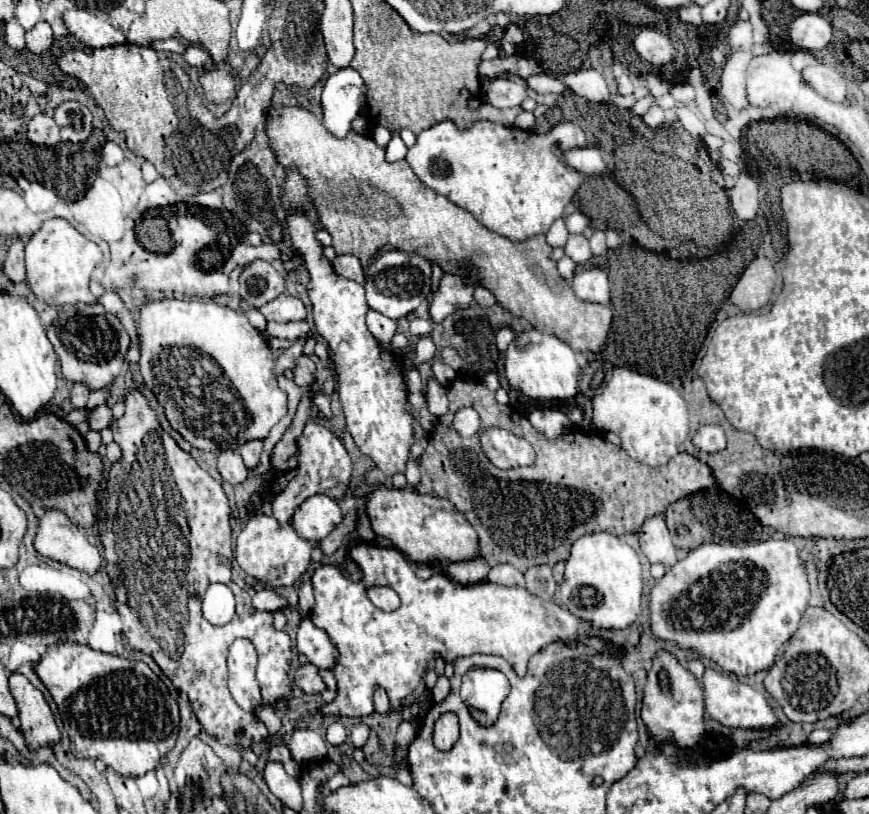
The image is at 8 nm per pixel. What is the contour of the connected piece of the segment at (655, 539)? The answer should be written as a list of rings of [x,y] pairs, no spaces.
[[[655,515],[647,519],[639,531],[639,543],[643,555],[649,559],[649,563],[661,563],[661,565],[675,565],[675,547],[671,543],[671,535],[665,527],[665,517]]]

